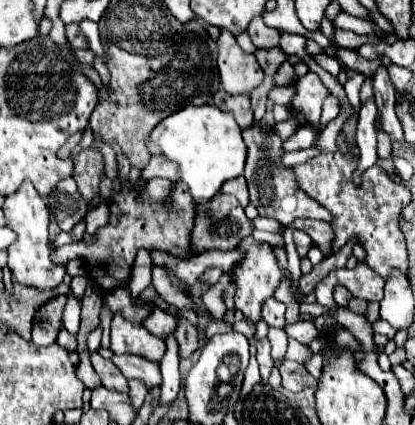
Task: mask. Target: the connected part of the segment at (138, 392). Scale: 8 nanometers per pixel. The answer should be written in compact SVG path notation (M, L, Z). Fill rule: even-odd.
M130 379L130 381L128 381L128 387L130 387L132 405L134 405L136 409L140 409L142 403L144 403L144 397L146 397L146 393L148 393L148 389L146 389L144 383L140 383L138 379Z

